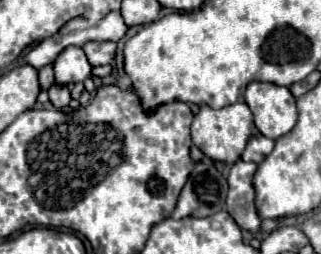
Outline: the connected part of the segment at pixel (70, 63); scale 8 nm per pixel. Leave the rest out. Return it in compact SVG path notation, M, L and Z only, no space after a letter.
M80 47L64 49L54 61L54 75L56 75L56 83L60 85L84 81L86 77L90 77L90 71L92 67Z

